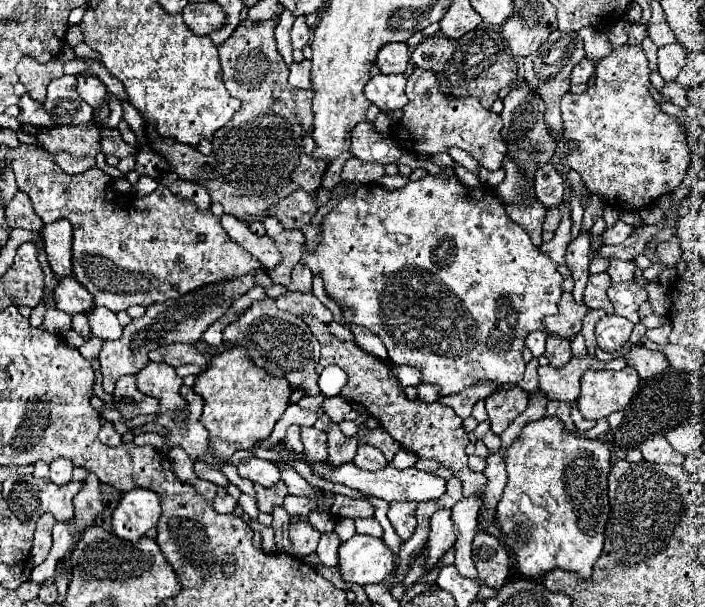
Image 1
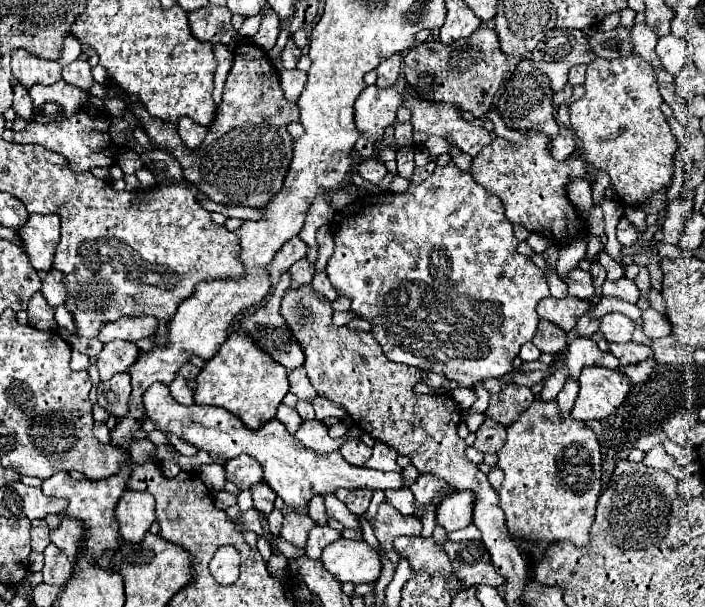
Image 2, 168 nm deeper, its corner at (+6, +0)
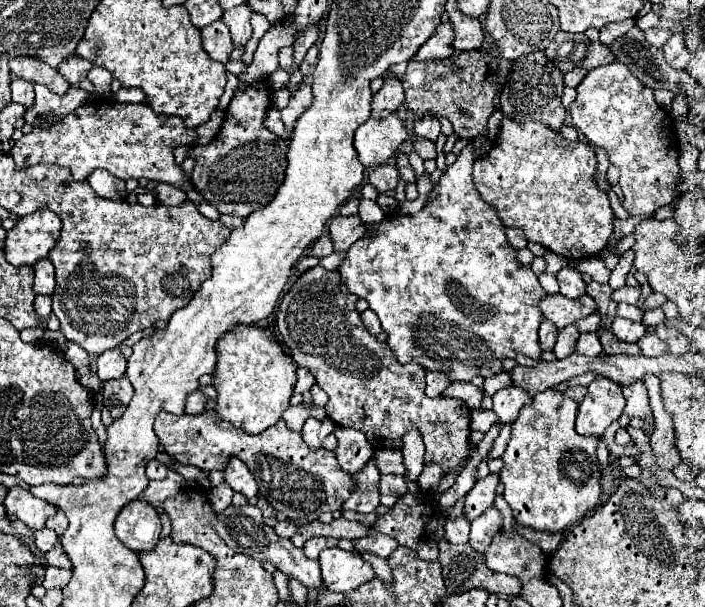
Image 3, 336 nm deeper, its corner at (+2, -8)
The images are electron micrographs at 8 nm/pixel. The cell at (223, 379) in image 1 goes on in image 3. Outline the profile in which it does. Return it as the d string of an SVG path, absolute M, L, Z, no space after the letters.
M238 326L224 334L218 344L218 364L212 376L212 386L218 392L216 414L242 428L248 434L258 434L276 424L282 412L290 406L292 388L296 384L296 364L284 356L284 350L274 340L272 332L256 326Z

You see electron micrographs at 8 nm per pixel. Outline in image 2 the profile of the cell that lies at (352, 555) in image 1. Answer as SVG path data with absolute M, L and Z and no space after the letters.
M338 538L324 548L322 564L342 584L372 584L382 572L378 554L364 540Z

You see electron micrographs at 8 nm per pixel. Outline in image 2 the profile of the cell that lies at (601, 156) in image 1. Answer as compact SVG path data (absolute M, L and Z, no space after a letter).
M638 54L630 58L604 60L596 58L588 64L584 80L584 96L568 106L570 126L582 144L582 154L592 170L606 170L616 188L616 196L626 206L640 206L654 192L666 188L674 174L674 152L678 150L671 128L660 110L662 96L652 66Z

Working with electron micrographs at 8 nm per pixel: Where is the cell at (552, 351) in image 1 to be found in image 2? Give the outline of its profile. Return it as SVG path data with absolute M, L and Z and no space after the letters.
M540 320L538 324L538 332L532 340L542 352L548 352L548 354L558 354L562 352L562 348L566 346L566 332L560 330L556 324L548 322L548 320Z

